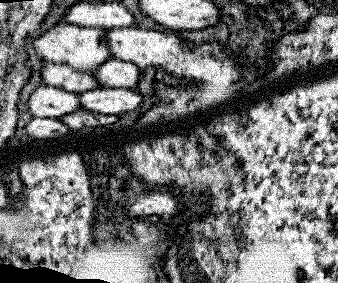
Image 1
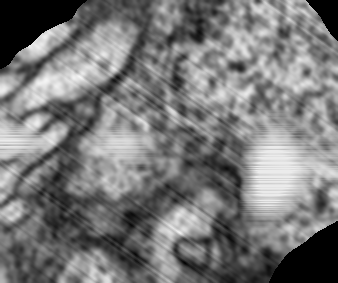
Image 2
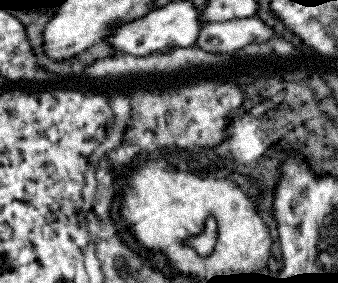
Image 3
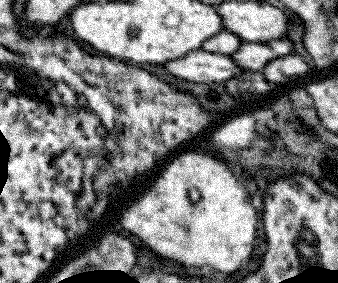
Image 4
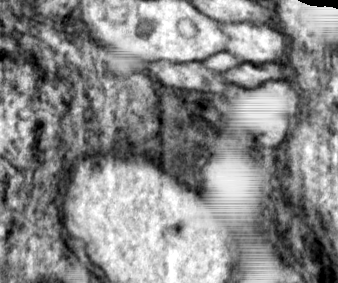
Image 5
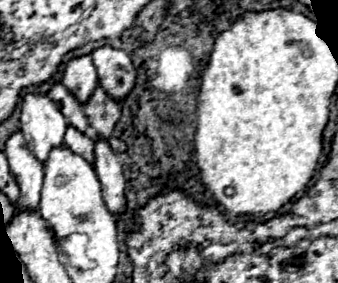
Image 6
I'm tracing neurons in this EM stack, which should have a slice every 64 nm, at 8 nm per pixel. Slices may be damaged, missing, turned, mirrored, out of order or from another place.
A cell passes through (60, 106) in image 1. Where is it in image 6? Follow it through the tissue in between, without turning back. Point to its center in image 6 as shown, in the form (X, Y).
(80, 76)

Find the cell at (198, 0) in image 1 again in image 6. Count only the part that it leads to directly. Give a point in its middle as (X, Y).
(31, 237)

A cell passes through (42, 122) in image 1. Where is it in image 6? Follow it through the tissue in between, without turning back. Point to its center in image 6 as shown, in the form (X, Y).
(116, 74)

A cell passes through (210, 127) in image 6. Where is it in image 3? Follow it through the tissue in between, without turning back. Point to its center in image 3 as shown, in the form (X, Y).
(163, 209)

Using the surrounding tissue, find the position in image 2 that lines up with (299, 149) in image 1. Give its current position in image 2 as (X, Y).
(260, 93)

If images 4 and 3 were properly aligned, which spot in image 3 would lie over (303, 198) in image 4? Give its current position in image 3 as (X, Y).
(325, 218)

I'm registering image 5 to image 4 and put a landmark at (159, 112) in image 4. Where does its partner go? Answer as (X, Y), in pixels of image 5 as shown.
(148, 111)

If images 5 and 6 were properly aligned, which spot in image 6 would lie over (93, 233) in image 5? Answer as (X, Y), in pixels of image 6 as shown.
(287, 162)

